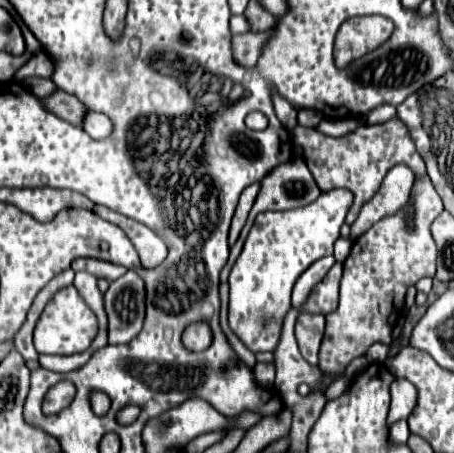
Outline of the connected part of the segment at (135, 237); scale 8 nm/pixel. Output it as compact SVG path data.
M95 205L93 211L101 219L105 219L105 221L117 225L117 227L121 227L127 233L129 241L137 249L137 255L139 255L143 267L157 267L167 257L165 243L149 227L145 227L145 225L141 225L141 223L125 217L125 215L119 215L119 213L115 213L115 211L107 209L107 207L101 207L101 205Z

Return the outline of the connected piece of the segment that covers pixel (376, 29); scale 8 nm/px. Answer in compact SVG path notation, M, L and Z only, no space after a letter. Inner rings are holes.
M381 15L351 17L339 27L335 39L335 49L341 51L335 53L337 67L347 67L361 55L375 51L377 45L383 45L391 37L393 30L393 22Z

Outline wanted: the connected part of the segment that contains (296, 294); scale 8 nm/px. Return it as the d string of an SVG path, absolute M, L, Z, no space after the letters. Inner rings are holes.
M323 257L321 261L315 261L295 283L293 287L293 305L295 309L301 309L301 305L305 303L307 295L311 293L311 289L327 275L327 271L333 267L335 257Z

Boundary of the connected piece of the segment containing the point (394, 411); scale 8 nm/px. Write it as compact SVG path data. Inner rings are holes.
M395 379L391 385L391 411L387 417L387 425L393 425L399 419L407 419L415 407L417 389L407 379Z

